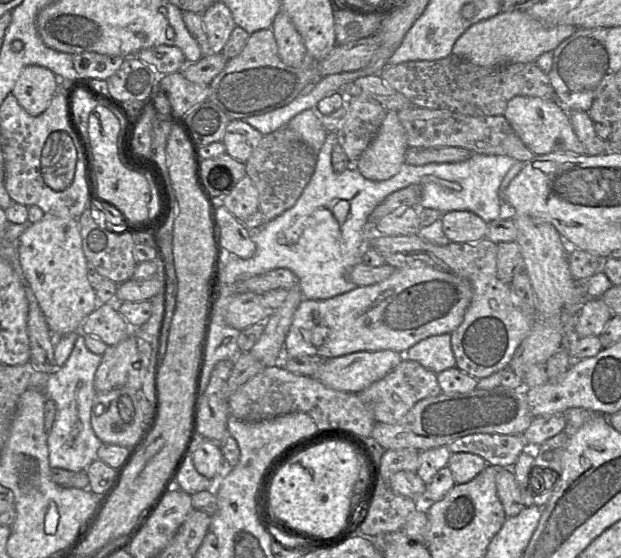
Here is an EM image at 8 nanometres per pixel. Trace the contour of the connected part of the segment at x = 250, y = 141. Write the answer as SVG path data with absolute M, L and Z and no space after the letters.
M232 120L226 128L223 144L232 158L246 163L263 135L242 120Z

